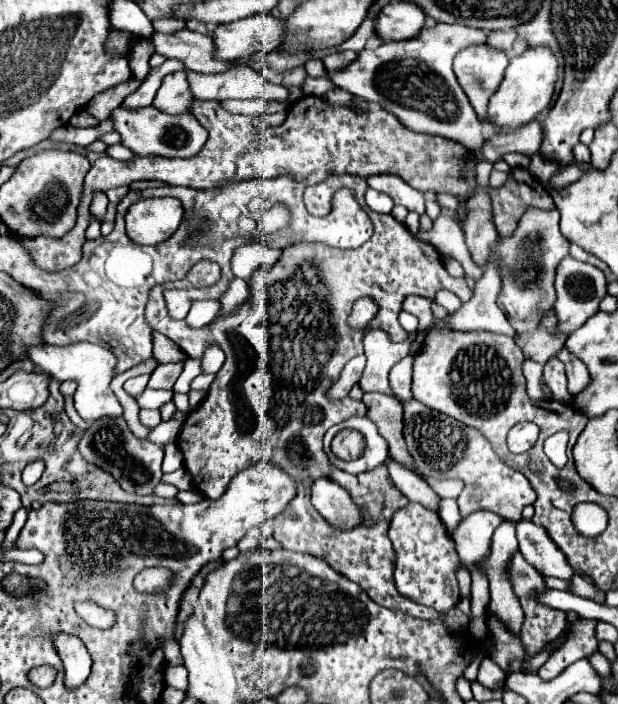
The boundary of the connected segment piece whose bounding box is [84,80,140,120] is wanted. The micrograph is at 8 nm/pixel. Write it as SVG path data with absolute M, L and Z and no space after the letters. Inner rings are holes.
M126 80L114 88L108 88L100 94L94 96L94 100L90 100L90 104L84 106L86 112L90 112L92 116L96 116L98 120L106 120L106 116L112 114L114 108L118 108L118 104L138 88L140 80Z

